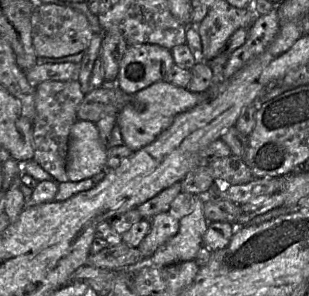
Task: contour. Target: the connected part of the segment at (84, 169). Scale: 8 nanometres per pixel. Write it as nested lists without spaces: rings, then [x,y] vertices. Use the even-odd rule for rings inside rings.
[[[78,120],[68,143],[66,172],[71,182],[92,178],[106,171],[107,150],[101,143],[96,124]]]

